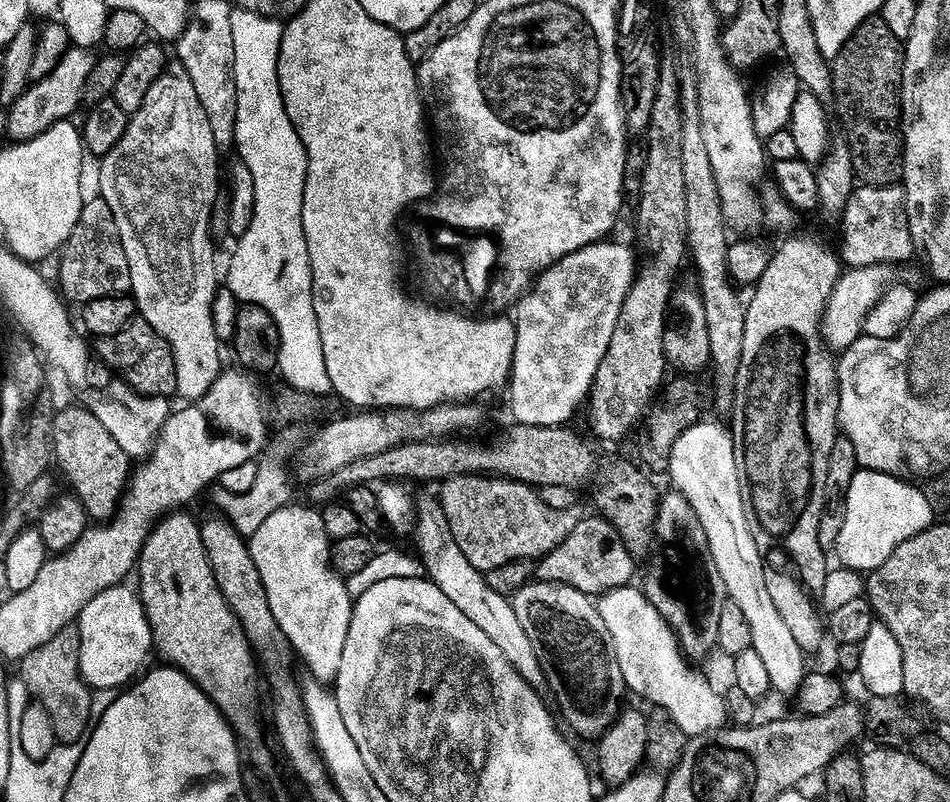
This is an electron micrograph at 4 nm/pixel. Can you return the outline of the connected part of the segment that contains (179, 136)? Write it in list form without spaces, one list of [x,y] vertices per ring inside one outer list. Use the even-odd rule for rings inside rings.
[[[165,74],[155,80],[150,90],[146,90],[146,98],[142,106],[138,106],[138,110],[128,116],[128,124],[124,127],[120,141],[98,160],[100,164],[98,194],[106,202],[106,206],[110,206],[114,214],[114,222],[118,226],[118,238],[122,238],[122,250],[126,250],[126,266],[130,270],[130,295],[136,301],[139,319],[150,322],[153,330],[170,346],[176,367],[175,395],[181,396],[181,401],[184,402],[200,400],[210,390],[210,386],[222,371],[222,365],[220,365],[222,342],[215,336],[214,322],[211,321],[211,304],[214,302],[218,281],[216,281],[216,256],[212,253],[212,236],[208,233],[208,223],[212,220],[212,207],[216,204],[216,191],[219,190],[220,184],[222,188],[222,168],[220,172],[219,155],[221,156],[221,153],[214,142],[214,130],[210,130],[206,110],[202,110],[202,102],[198,102],[198,93],[194,91],[190,78],[183,74],[177,74],[177,76]]]

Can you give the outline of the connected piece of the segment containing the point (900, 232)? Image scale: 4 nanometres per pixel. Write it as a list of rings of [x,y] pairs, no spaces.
[[[872,184],[854,187],[838,221],[840,221],[838,255],[848,268],[875,264],[900,266],[903,260],[913,259],[916,247],[914,238],[910,238],[903,187],[896,184],[888,184],[884,188],[876,188]]]

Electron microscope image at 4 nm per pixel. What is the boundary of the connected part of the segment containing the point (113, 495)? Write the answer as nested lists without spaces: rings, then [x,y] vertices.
[[[79,407],[64,408],[51,417],[51,455],[55,466],[57,464],[72,483],[71,491],[89,517],[96,522],[107,522],[120,507],[120,497],[128,487],[130,457],[89,408]]]

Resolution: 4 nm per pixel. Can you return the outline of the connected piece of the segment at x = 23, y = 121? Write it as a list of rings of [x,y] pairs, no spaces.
[[[69,47],[62,60],[46,78],[29,83],[28,89],[7,109],[8,132],[13,141],[29,140],[42,134],[48,127],[60,120],[75,117],[76,107],[81,107],[84,98],[86,77],[90,75],[90,66],[94,66],[97,53],[91,48]]]

